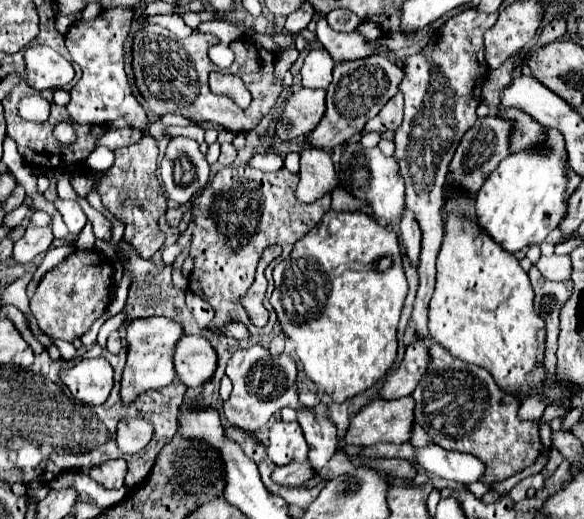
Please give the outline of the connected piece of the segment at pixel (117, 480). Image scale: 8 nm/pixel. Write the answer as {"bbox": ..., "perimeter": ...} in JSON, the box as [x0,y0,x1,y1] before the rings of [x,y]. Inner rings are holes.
{"bbox":[89,459,125,489],"perimeter":[[[121,459],[103,463],[101,467],[93,467],[89,471],[89,477],[107,489],[121,489],[125,479],[125,463],[121,463]]]}

